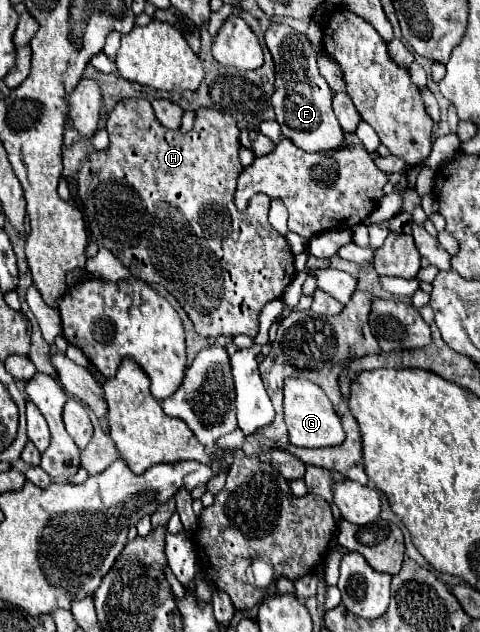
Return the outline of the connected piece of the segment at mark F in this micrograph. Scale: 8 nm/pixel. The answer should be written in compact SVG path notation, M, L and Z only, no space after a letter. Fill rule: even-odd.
M273 22L265 30L265 44L275 62L275 92L273 108L281 132L285 138L291 138L305 152L323 152L343 146L343 130L331 108L331 88L321 78L317 68L317 54L313 52L305 34L293 30L291 26Z

